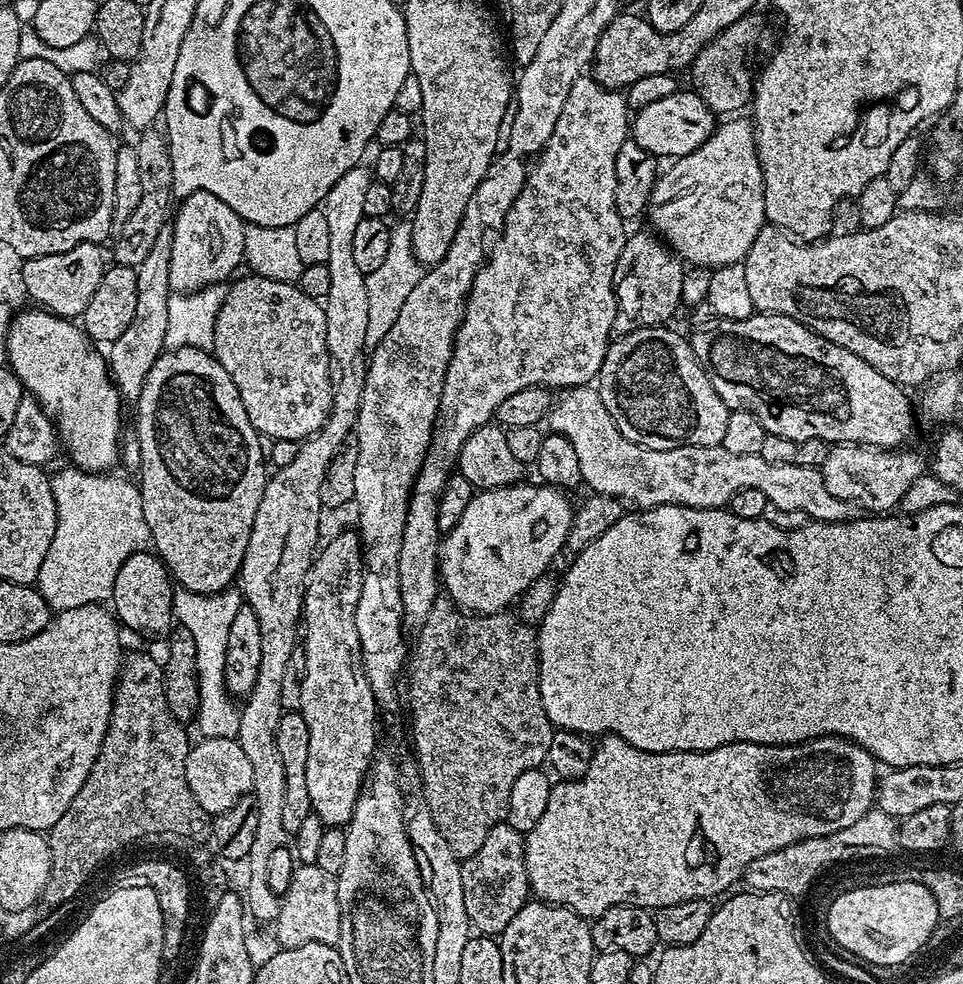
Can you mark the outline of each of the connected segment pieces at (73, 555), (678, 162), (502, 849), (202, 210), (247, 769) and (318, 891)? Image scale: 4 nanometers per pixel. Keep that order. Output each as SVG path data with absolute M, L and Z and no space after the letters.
M75 466L67 467L58 469L56 473L53 471L50 476L56 503L56 529L54 542L50 542L50 550L46 550L46 558L42 558L42 570L38 570L38 578L34 581L36 591L42 594L53 613L111 601L118 570L135 552L145 551L152 538L142 514L140 489L133 481L131 484L120 476L112 476L116 474L83 472Z
M740 118L717 123L698 150L675 157L672 165L657 175L652 202L646 209L660 239L692 266L715 270L723 264L741 263L766 223L756 129L751 119L736 119Z
M507 822L498 823L482 842L481 849L461 863L466 912L477 933L499 937L506 926L510 926L510 918L514 918L530 899L524 838L525 833L514 830L514 826Z
M190 192L187 193L183 197L184 201L179 204L174 212L174 242L173 242L173 250L171 251L171 259L170 259L170 288L173 293L190 293L196 292L202 288L207 288L209 285L219 285L221 282L224 282L224 279L227 278L228 275L231 274L232 271L235 270L236 267L243 265L244 261L244 232L246 227L246 222L241 216L236 213L233 208L230 206L226 206L226 202L222 198L218 198L214 194L210 194L209 192Z
M230 738L201 739L200 744L193 743L186 758L186 782L190 786L190 794L198 798L198 806L208 812L209 817L219 812L230 810L234 802L241 796L251 793L254 782L254 766L250 766L250 758L242 751L238 741Z
M300 864L293 871L288 891L281 899L280 913L276 915L274 927L280 948L297 948L310 942L339 945L340 907L335 879L317 864Z

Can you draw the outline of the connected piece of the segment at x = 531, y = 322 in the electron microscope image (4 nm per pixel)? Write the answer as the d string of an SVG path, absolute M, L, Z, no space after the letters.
M588 74L577 78L574 86L570 86L570 98L566 98L566 106L562 106L562 114L558 114L558 126L554 126L554 134L550 134L548 147L540 153L538 159L531 165L528 181L524 184L522 194L518 194L510 214L506 214L504 227L499 229L498 235L495 237L495 239L497 238L496 245L490 248L484 263L480 265L479 272L476 273L472 289L468 295L468 305L464 307L464 320L456 331L456 341L452 347L450 366L446 370L446 382L442 386L442 398L440 399L438 427L434 432L432 447L429 448L428 455L424 458L424 464L420 467L419 474L416 475L416 484L412 488L412 494L408 497L406 526L402 534L402 554L398 560L405 629L418 630L421 628L438 599L436 571L440 568L440 535L442 535L438 516L440 496L444 492L449 476L453 475L454 469L457 467L460 451L466 442L466 438L470 438L470 434L474 434L474 430L478 430L484 424L489 423L495 417L498 406L502 406L502 402L506 402L506 398L510 398L510 394L518 394L518 390L537 386L543 386L549 390L557 390L556 388L571 390L591 385L600 375L600 367L606 358L609 343L614 336L612 327L616 317L616 267L626 239L626 231L624 232L626 222L618 214L618 206L616 205L614 162L618 162L618 150L622 150L622 146L625 140L629 139L629 136L630 109L625 93L620 90L603 88L595 78Z

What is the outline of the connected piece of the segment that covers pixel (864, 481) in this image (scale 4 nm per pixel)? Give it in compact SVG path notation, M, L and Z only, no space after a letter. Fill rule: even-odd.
M837 444L829 447L823 466L826 490L834 498L851 502L857 509L872 514L888 514L899 505L906 490L918 477L925 475L926 460L916 452L870 448L866 444ZM860 507L860 508L859 508Z

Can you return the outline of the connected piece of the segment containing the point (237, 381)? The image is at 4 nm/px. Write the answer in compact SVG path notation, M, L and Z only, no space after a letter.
M255 274L245 275L232 289L229 287L225 291L214 324L211 351L226 374L230 374L234 386L238 386L238 398L242 398L242 406L246 406L246 418L250 418L261 437L273 442L303 442L324 425L332 408L324 305L307 296L295 283L274 281Z

